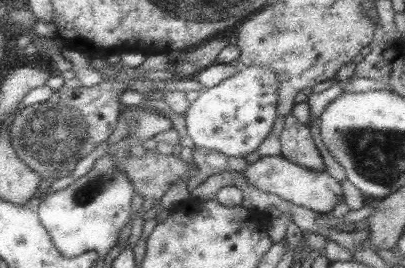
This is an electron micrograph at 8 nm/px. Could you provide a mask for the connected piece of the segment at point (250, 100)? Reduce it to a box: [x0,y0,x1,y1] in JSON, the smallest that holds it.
[183,67,278,157]

